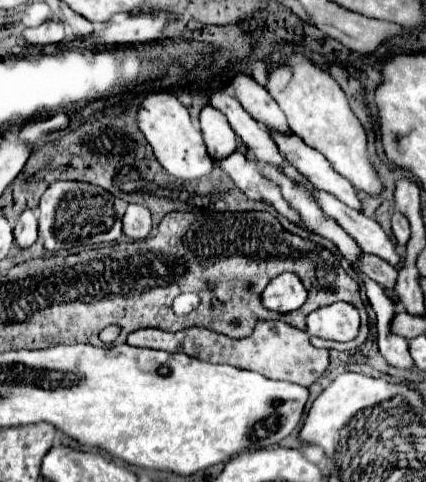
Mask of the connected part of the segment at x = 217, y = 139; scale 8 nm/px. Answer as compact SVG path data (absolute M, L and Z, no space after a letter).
M211 105L201 111L199 125L201 125L201 131L203 131L203 139L207 143L209 155L211 155L211 159L215 159L215 165L219 167L219 163L227 155L237 151L239 139L237 139L235 131L231 129L231 125L227 123L225 115Z

